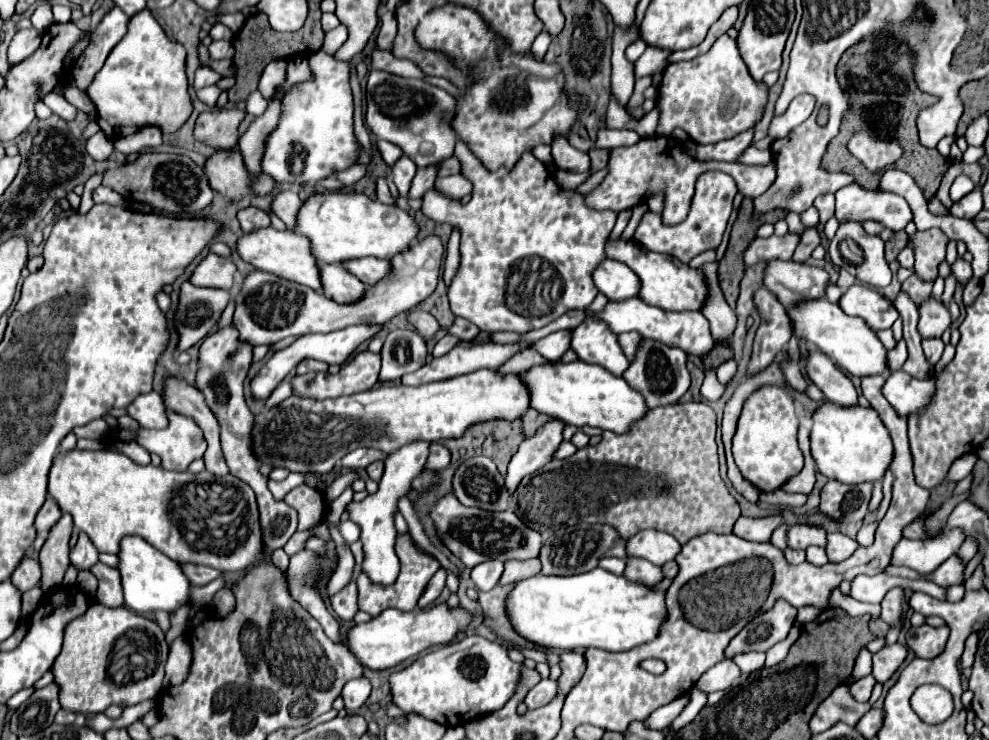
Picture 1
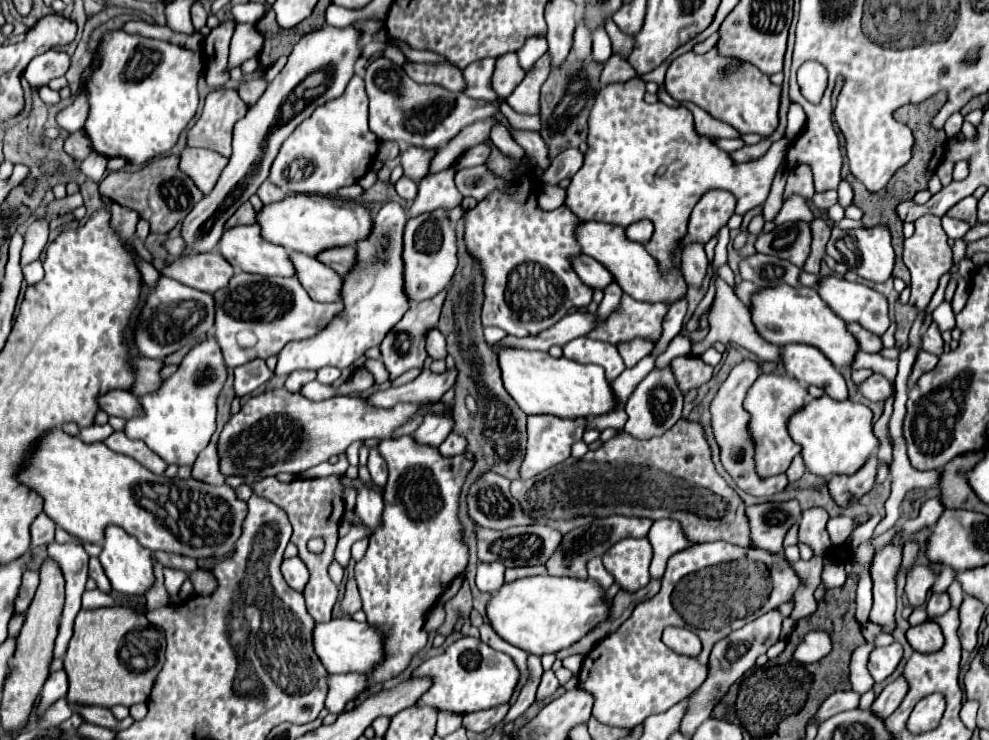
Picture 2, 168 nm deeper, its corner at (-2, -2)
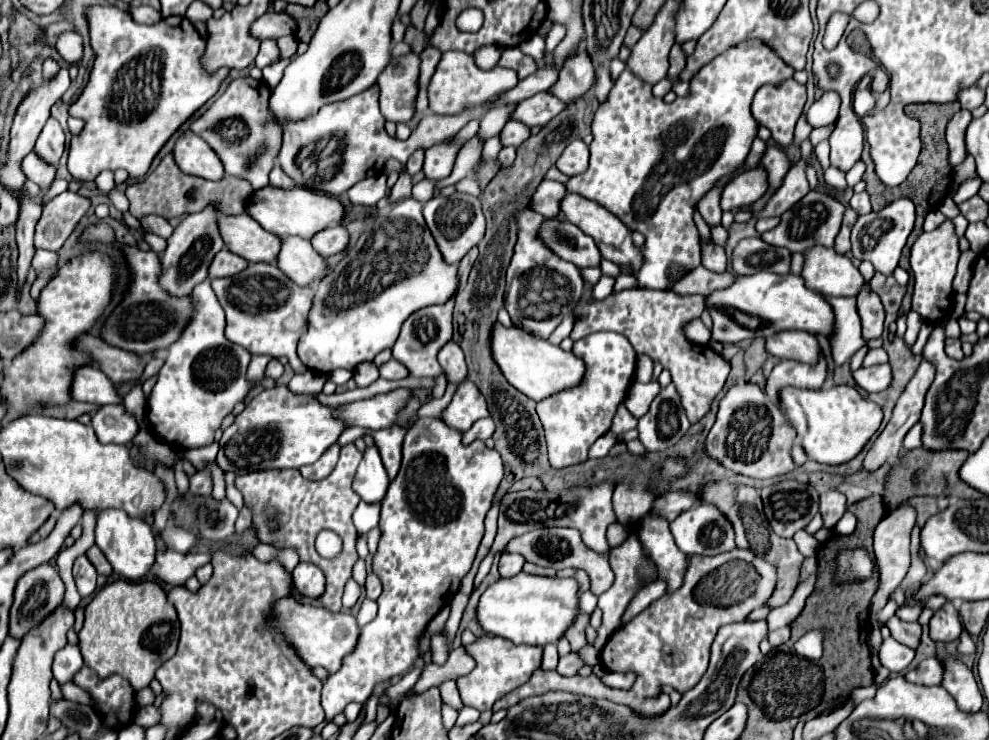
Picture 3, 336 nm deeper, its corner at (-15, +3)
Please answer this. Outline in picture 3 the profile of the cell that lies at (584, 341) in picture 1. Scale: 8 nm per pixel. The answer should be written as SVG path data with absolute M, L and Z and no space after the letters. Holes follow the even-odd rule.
M595 332L573 344L573 352L585 362L585 378L577 388L563 390L537 404L537 414L545 430L549 462L553 468L565 468L587 460L589 446L609 430L617 404L625 398L635 372L637 354L629 340L613 332Z

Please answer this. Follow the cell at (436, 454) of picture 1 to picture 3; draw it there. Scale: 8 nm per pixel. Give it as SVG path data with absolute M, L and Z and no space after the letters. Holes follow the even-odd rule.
M483 418L483 420L475 422L467 432L463 432L463 444L471 444L475 440L487 440L487 438L491 438L493 430L495 430L493 420L491 418Z

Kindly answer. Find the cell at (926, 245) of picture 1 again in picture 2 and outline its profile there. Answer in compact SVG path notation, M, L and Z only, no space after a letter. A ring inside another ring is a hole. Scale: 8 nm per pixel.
M922 215L914 224L914 234L904 240L903 261L904 265L910 269L910 275L912 275L910 305L914 305L918 311L922 311L930 303L934 291L938 289L940 277L944 273L948 273L950 267L952 267L952 249L948 245L948 235L942 228L940 217Z

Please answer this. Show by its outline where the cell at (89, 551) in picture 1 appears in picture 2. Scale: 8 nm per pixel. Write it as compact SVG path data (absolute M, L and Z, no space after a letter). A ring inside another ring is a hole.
M54 541L48 545L48 555L50 559L56 561L66 579L66 605L62 611L60 633L56 637L56 649L54 649L54 657L64 657L68 641L72 637L74 617L80 611L80 597L84 593L84 585L88 579L88 553L82 549L82 545L74 541L64 545L58 545Z

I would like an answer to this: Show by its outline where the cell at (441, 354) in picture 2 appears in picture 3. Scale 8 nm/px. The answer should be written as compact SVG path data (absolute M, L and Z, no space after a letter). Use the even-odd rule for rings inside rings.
M455 340L447 342L441 350L439 350L439 364L443 366L447 380L451 382L463 382L467 376L467 366L465 366L465 358L463 358L463 350L459 348L459 344Z

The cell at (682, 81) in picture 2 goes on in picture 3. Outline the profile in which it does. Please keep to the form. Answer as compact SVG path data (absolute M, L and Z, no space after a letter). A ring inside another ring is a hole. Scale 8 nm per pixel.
M795 80L765 84L753 98L751 114L761 126L769 128L773 140L785 148L793 142L793 130L803 112L805 98L805 86Z

